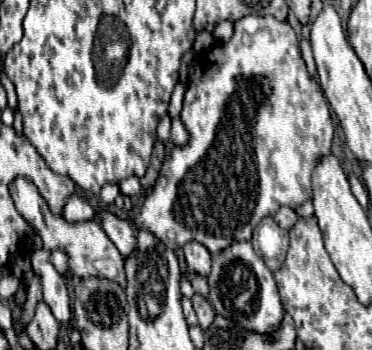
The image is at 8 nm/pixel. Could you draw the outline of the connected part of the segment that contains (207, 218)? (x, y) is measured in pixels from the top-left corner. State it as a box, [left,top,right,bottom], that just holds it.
[135,17,335,253]

